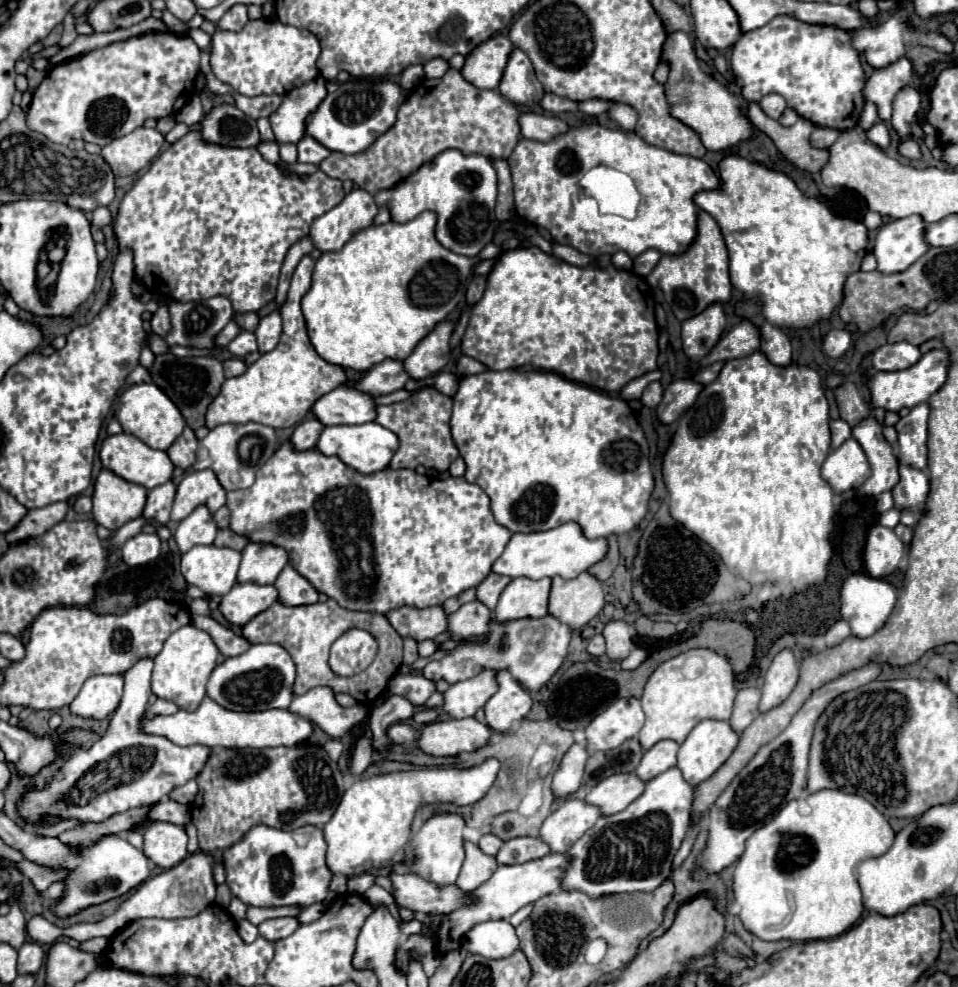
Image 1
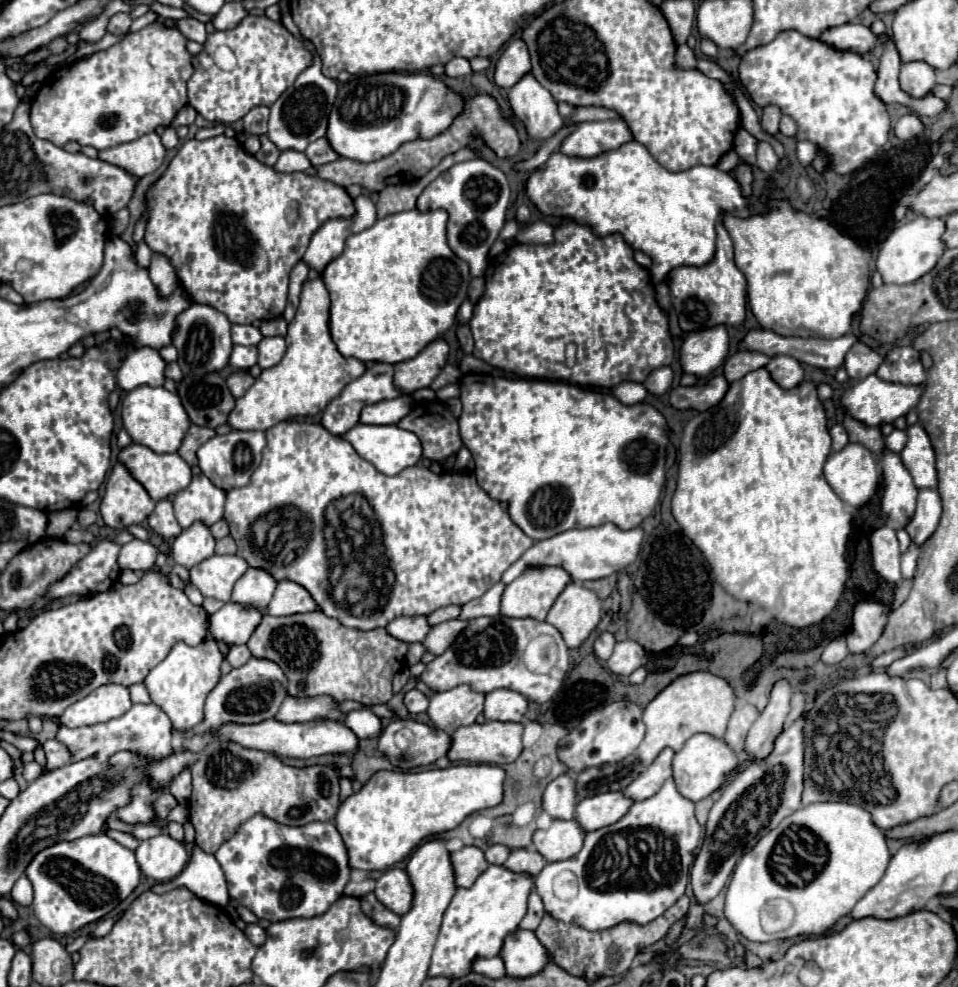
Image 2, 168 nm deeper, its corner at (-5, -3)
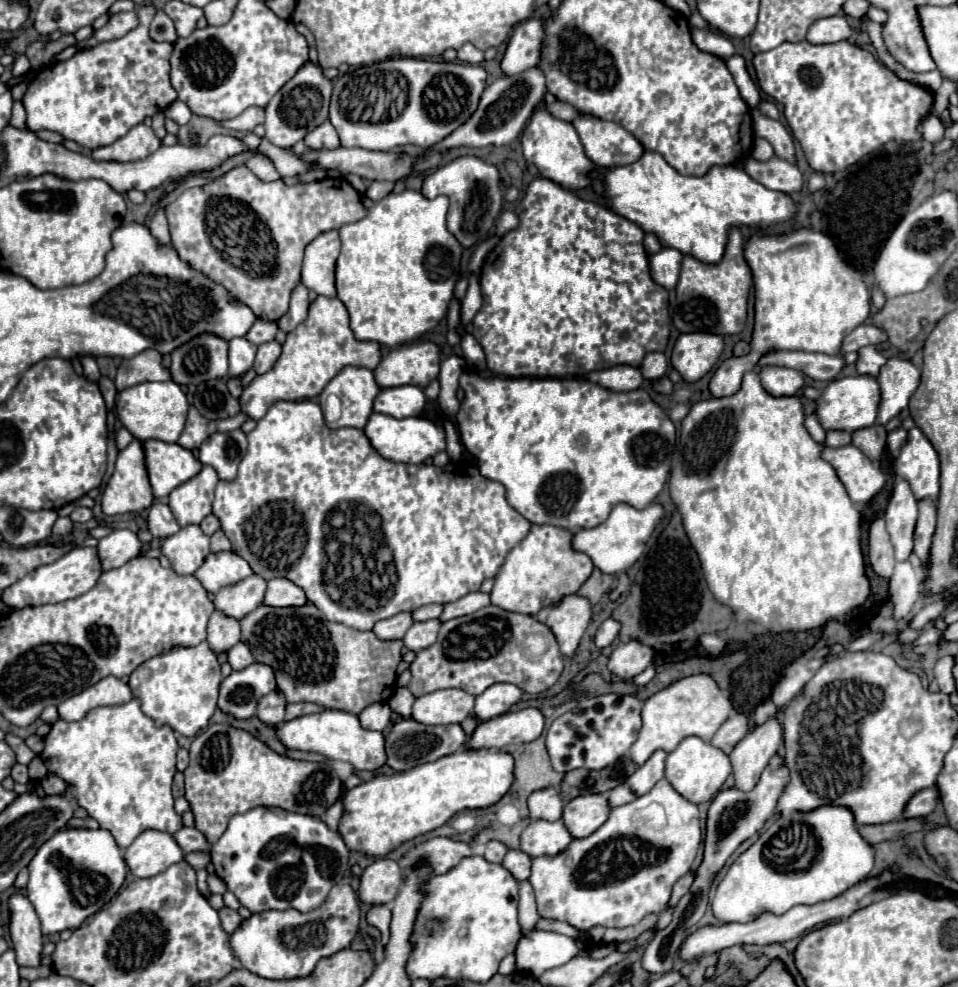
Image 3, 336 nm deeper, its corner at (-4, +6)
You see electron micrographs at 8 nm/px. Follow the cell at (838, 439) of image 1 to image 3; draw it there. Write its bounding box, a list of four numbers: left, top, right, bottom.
[827,433,851,447]

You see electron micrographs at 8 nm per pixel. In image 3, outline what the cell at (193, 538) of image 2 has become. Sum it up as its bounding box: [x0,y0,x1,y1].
[161,525,209,575]

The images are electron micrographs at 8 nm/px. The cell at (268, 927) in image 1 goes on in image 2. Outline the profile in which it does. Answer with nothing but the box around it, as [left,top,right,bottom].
[244,924,268,946]

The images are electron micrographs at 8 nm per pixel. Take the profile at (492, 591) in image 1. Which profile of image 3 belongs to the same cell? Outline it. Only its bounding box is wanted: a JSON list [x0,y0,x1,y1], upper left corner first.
[439,593,489,621]

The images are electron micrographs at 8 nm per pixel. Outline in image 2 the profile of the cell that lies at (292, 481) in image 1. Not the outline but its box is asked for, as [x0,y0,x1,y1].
[224,420,534,630]

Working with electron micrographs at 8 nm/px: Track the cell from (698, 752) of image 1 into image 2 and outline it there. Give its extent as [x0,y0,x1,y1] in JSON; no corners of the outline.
[672,734,738,802]

